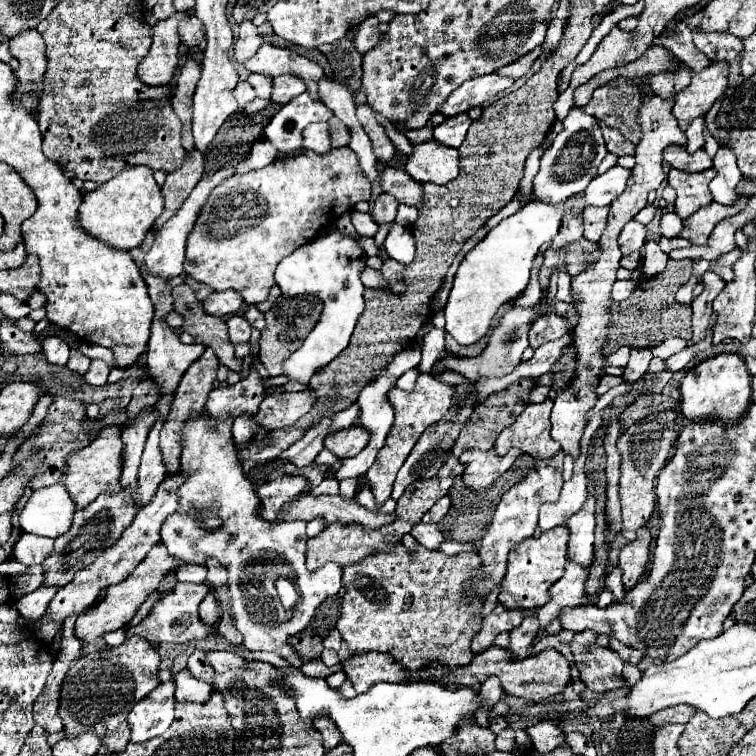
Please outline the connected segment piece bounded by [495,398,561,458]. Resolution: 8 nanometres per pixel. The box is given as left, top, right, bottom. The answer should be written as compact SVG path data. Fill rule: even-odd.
M549 398L541 404L529 404L517 416L517 420L497 436L495 452L503 454L509 448L519 448L521 452L531 454L533 458L555 456L561 450L561 446L549 434L551 406L553 402Z

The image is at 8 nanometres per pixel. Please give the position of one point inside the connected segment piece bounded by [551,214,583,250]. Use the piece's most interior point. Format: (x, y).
(572, 227)

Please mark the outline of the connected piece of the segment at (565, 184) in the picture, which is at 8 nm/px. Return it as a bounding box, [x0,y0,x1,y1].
[533,108,607,204]

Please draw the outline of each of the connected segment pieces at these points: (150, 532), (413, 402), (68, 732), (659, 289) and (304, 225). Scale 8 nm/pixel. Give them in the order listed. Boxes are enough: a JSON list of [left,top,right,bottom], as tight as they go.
[[45,476,181,626],[365,374,455,504],[59,636,161,754],[605,260,691,354],[187,146,371,304]]

